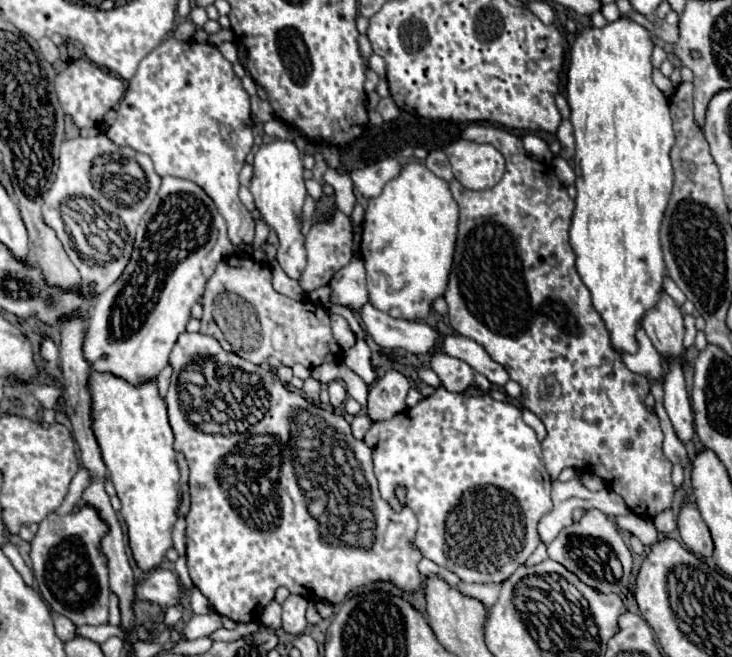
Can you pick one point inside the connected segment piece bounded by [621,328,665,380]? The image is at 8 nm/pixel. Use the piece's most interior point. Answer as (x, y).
(647, 362)

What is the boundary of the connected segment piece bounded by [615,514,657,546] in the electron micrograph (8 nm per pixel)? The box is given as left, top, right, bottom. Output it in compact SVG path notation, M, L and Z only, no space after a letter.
M627 514L627 516L617 516L615 522L619 524L619 528L635 534L645 546L651 546L657 542L657 530L653 526L651 520L637 516L637 514Z

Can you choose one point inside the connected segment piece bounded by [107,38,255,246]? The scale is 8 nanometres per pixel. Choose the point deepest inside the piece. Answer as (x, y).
(185, 107)

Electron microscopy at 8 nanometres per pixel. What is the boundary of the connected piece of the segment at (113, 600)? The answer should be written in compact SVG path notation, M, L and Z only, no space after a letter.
M110 591L109 594L109 620L108 622L113 622L113 624L120 624L120 609L119 600L113 592Z

